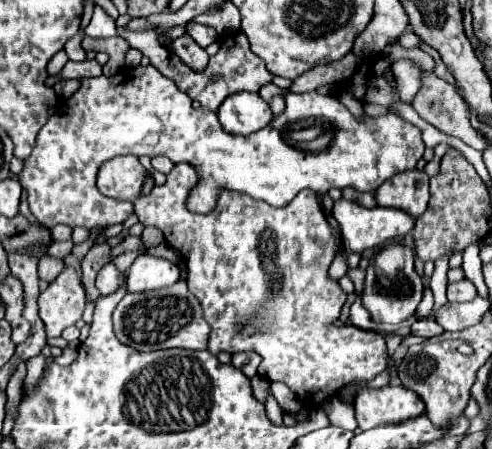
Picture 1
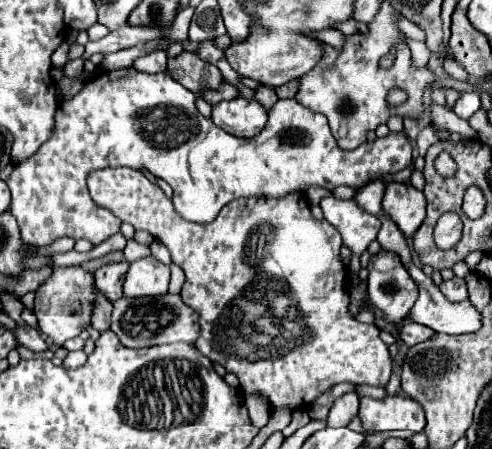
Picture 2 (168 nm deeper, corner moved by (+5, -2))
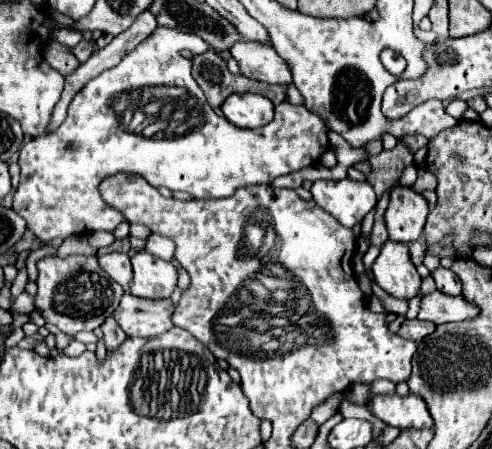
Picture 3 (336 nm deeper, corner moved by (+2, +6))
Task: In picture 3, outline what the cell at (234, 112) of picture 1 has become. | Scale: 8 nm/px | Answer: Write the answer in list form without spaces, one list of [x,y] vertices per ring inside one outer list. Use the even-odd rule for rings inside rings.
[[[231,94],[221,110],[229,122],[241,128],[257,128],[273,120],[273,102],[259,94]]]

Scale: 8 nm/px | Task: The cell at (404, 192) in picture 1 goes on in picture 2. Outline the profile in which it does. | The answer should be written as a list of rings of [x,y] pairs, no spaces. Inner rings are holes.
[[[388,182],[382,208],[398,224],[402,234],[406,238],[412,238],[426,216],[426,196],[412,184]]]

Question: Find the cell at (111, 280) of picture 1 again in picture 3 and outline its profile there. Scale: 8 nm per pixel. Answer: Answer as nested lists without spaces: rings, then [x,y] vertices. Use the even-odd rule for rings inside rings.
[[[121,252],[103,254],[103,256],[99,256],[99,264],[113,280],[117,280],[123,286],[125,292],[129,292],[129,282],[133,278],[133,270],[131,270],[131,260],[127,254],[121,254]]]

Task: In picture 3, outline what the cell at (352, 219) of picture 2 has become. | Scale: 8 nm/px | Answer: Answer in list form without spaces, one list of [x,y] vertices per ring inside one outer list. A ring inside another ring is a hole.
[[[315,180],[311,194],[315,204],[329,212],[345,228],[359,224],[377,204],[373,186],[367,180]]]

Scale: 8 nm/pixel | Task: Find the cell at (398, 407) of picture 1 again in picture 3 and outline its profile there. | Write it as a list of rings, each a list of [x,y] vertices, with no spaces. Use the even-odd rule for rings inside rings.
[[[383,394],[371,400],[371,412],[389,426],[399,430],[407,428],[433,428],[433,418],[427,404],[417,394]]]

